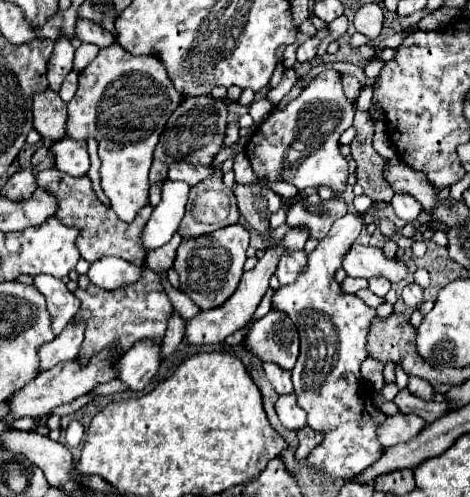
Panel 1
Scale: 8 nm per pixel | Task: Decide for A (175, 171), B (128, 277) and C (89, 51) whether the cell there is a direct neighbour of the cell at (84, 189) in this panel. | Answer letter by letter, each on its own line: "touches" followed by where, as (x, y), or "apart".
A: apart
B: touches (117, 257)
C: apart

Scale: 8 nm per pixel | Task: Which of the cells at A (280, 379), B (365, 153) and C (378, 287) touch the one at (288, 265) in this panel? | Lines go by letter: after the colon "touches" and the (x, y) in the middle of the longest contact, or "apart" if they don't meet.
A: apart
B: apart
C: apart

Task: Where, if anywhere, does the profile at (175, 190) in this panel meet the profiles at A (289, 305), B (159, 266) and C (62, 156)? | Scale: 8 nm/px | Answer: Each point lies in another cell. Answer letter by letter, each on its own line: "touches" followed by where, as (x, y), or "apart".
A: apart
B: touches (162, 245)
C: apart

